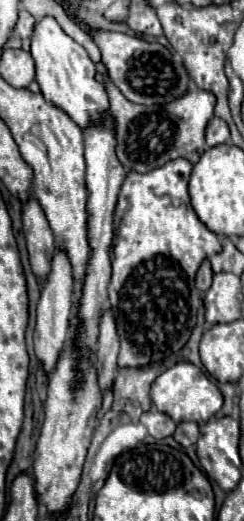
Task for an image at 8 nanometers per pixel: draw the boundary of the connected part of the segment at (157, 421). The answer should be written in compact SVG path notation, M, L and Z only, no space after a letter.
M149 410L147 414L143 414L141 418L141 424L149 430L149 434L153 438L167 438L175 432L177 424L163 412L157 412L157 410Z

